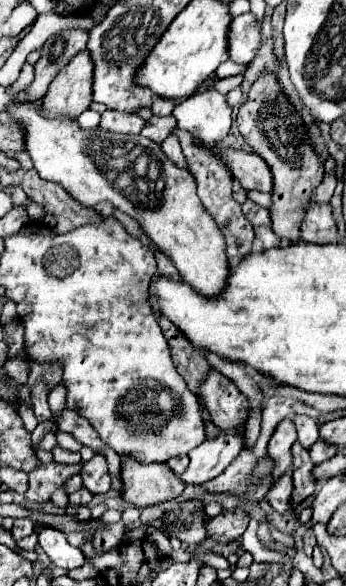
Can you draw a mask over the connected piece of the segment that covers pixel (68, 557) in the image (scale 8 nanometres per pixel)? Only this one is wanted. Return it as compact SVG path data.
M43 528L39 530L39 546L45 550L45 554L49 556L49 560L65 570L73 570L83 566L85 556L79 548L71 546L65 538L63 532L55 530L55 528Z

